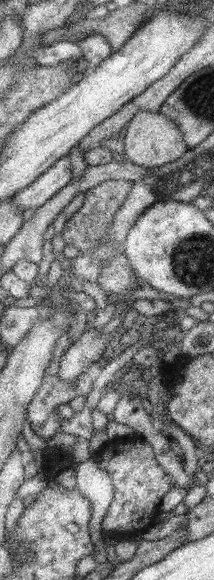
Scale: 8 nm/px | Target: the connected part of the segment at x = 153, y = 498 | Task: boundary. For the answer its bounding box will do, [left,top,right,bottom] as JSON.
[95,441,174,540]

